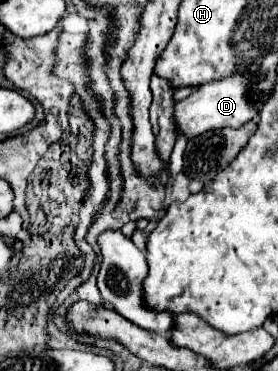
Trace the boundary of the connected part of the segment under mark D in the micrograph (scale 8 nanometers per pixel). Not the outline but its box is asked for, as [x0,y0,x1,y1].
[173,75,259,139]

